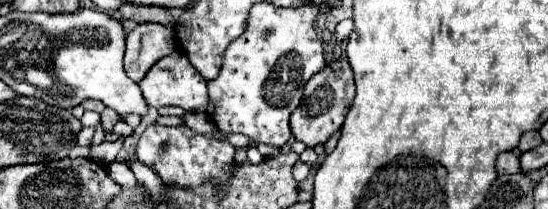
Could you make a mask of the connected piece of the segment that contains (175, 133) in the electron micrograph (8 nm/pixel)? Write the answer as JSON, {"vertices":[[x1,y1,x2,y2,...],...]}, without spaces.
{"vertices":[[149,125,137,143,137,155,167,185,195,187,211,179,217,179,223,185,227,185,227,177,231,173,231,165,235,157,235,147,227,139,201,135,201,133,191,131,185,125,179,125,179,127]]}

